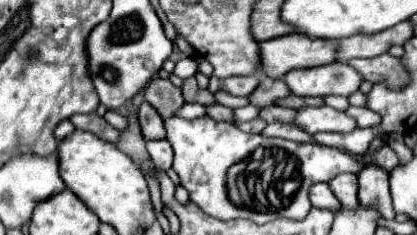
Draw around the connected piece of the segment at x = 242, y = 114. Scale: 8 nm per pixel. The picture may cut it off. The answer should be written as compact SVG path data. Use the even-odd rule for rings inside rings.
M249 104L249 106L245 106L245 108L239 108L239 110L235 110L235 124L239 124L239 122L247 122L247 120L253 120L253 118L257 118L257 112L259 112L259 108L257 106L253 106L253 104Z

